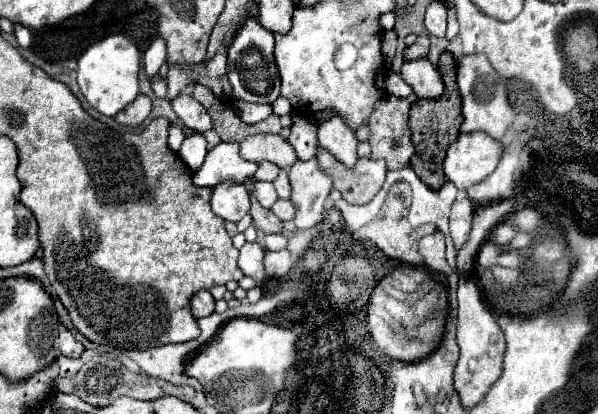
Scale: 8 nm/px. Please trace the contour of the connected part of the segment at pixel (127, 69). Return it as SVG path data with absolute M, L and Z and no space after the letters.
M109 35L97 43L93 43L79 59L77 83L85 99L103 115L113 117L117 111L125 109L139 93L139 63L141 53L127 35Z

